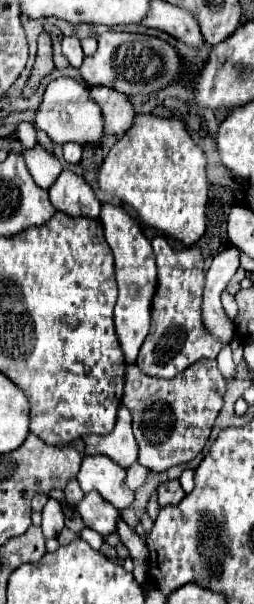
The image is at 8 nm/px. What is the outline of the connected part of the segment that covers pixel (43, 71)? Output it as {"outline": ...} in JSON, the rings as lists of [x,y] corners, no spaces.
{"outline":[[[41,32],[37,44],[39,44],[37,60],[35,60],[33,72],[29,76],[29,82],[23,88],[23,96],[31,96],[37,90],[39,82],[53,70],[53,56],[51,56],[51,38],[49,38],[49,34],[47,32]]]}

